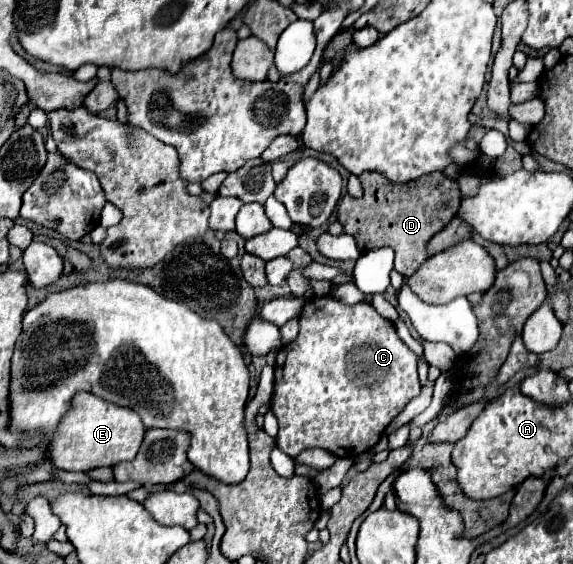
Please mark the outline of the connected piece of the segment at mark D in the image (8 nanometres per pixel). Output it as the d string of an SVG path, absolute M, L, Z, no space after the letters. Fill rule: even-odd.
M441 171L427 173L407 185L395 185L381 173L361 173L363 197L371 199L365 207L357 211L357 199L345 195L339 205L339 221L345 233L357 239L361 251L373 251L381 247L391 247L395 251L395 271L403 277L411 277L427 259L427 243L435 233L439 233L459 211L459 189L453 179L447 179ZM443 183L443 199L441 199Z

